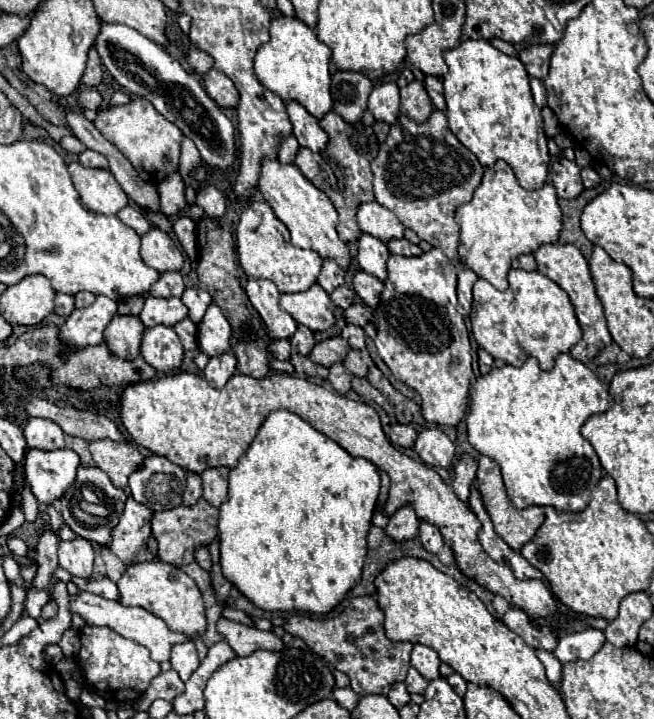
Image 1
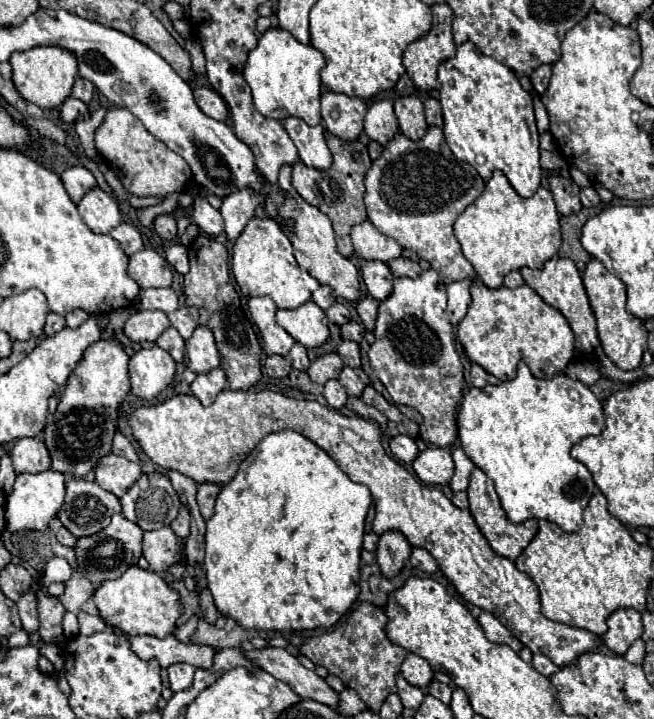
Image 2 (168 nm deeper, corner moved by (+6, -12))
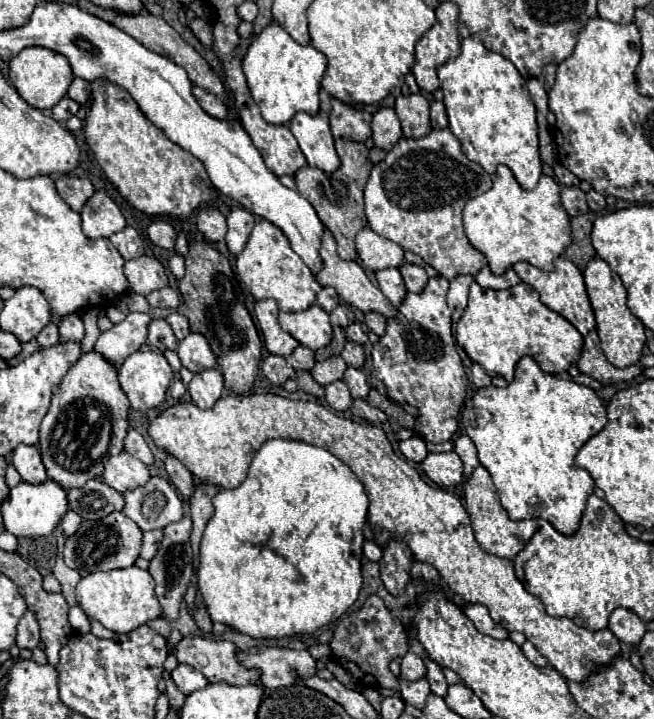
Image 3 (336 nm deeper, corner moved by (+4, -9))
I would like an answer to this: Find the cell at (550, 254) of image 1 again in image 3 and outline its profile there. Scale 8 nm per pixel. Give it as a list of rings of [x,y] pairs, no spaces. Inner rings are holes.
[[[557,257],[555,269],[547,273],[547,271],[541,271],[541,269],[525,263],[525,261],[519,261],[513,265],[513,271],[521,277],[523,283],[531,285],[539,293],[543,305],[547,305],[551,311],[555,311],[555,313],[563,315],[567,321],[571,321],[581,335],[587,335],[591,329],[595,329],[595,315],[593,315],[593,309],[591,309],[591,303],[589,303],[589,297],[585,291],[583,275],[575,267],[575,263],[571,263],[565,257]]]

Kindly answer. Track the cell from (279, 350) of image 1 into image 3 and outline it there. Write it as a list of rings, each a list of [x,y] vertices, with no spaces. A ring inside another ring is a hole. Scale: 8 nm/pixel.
[[[267,355],[261,361],[261,371],[275,385],[283,385],[287,379],[295,379],[295,369],[287,363],[285,357],[279,355]]]

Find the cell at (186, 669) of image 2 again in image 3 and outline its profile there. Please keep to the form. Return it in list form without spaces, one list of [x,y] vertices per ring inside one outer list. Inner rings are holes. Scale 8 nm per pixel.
[[[179,665],[177,669],[171,671],[171,677],[173,677],[175,685],[179,687],[179,691],[185,693],[185,695],[189,695],[189,693],[193,693],[193,691],[197,691],[197,689],[203,689],[203,687],[209,683],[209,681],[205,679],[205,675],[199,673],[199,671],[197,671],[195,667],[191,667],[191,665]]]

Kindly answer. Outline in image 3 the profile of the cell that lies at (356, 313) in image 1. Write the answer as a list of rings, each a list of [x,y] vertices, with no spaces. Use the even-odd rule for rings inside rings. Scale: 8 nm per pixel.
[[[351,323],[347,329],[345,329],[345,335],[347,335],[347,339],[349,341],[353,341],[353,343],[365,343],[367,341],[367,331],[365,331],[365,327],[363,327],[363,323]]]

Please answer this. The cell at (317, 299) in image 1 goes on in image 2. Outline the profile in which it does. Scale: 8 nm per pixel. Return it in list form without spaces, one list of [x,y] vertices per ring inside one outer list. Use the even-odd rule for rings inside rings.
[[[313,300],[295,310],[277,310],[277,324],[305,348],[321,346],[329,338],[325,312]]]

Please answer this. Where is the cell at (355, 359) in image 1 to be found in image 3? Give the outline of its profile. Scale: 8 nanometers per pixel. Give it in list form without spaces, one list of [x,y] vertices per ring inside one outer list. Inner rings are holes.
[[[349,367],[349,369],[345,371],[343,381],[347,383],[347,387],[349,387],[349,391],[351,391],[351,395],[353,395],[355,399],[367,399],[367,393],[369,393],[371,387],[369,387],[369,381],[367,381],[363,369]]]

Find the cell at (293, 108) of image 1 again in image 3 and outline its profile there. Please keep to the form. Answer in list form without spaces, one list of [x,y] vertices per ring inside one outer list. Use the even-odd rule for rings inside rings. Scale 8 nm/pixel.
[[[325,111],[317,115],[297,113],[289,123],[291,133],[297,137],[303,155],[311,167],[317,167],[325,173],[339,169],[339,157],[333,145],[333,135],[329,129],[329,117]]]

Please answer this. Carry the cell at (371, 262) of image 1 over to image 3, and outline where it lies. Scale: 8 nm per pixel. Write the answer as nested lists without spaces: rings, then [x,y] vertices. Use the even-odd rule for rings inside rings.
[[[383,269],[383,271],[377,271],[377,281],[379,281],[379,289],[383,291],[383,295],[395,305],[399,307],[405,293],[407,293],[407,287],[403,283],[403,277],[399,273],[399,269]]]

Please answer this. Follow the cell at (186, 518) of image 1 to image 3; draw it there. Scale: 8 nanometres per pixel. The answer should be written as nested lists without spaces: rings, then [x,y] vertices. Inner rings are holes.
[[[145,531],[143,533],[143,547],[141,547],[141,557],[151,559],[155,555],[155,549],[159,547],[159,541],[163,539],[161,531]]]

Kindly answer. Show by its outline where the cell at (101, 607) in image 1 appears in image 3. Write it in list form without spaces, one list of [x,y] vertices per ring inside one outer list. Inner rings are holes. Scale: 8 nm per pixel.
[[[183,637],[181,643],[175,647],[175,657],[179,663],[187,663],[195,669],[199,669],[211,683],[229,683],[229,685],[259,685],[261,671],[243,667],[237,659],[237,647],[231,641],[223,639],[205,639],[205,637]]]

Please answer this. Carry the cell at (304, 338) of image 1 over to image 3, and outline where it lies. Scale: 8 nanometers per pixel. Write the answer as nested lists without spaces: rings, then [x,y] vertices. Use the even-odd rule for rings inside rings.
[[[299,345],[289,357],[287,357],[287,361],[289,361],[289,365],[293,367],[293,369],[307,369],[307,371],[311,371],[313,369],[313,365],[315,365],[315,359],[313,359],[313,351],[311,349],[307,349],[307,347],[303,347],[303,345]]]

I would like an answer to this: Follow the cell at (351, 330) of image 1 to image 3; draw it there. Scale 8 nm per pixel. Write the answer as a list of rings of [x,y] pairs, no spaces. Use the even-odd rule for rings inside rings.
[[[351,341],[345,343],[345,349],[343,349],[341,357],[345,359],[345,363],[347,363],[349,367],[363,367],[363,361],[365,361],[363,347],[361,347],[359,343],[351,343]]]

